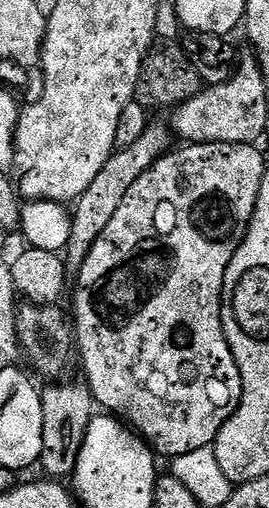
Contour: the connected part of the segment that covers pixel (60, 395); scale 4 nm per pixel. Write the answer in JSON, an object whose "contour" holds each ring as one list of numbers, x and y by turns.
{"contour":[[57,381,41,391,43,401,43,453,39,463,45,466,46,476,61,481,72,476,83,449,88,426,95,416,95,400,84,382,65,383]]}

